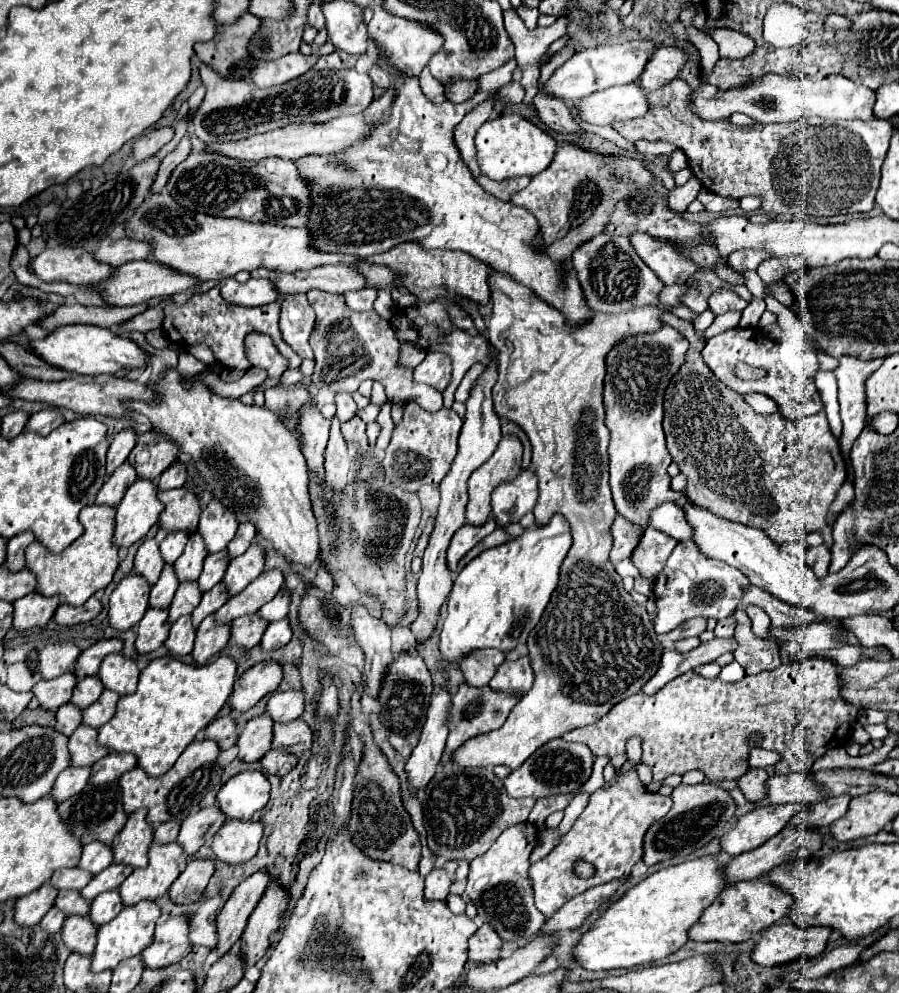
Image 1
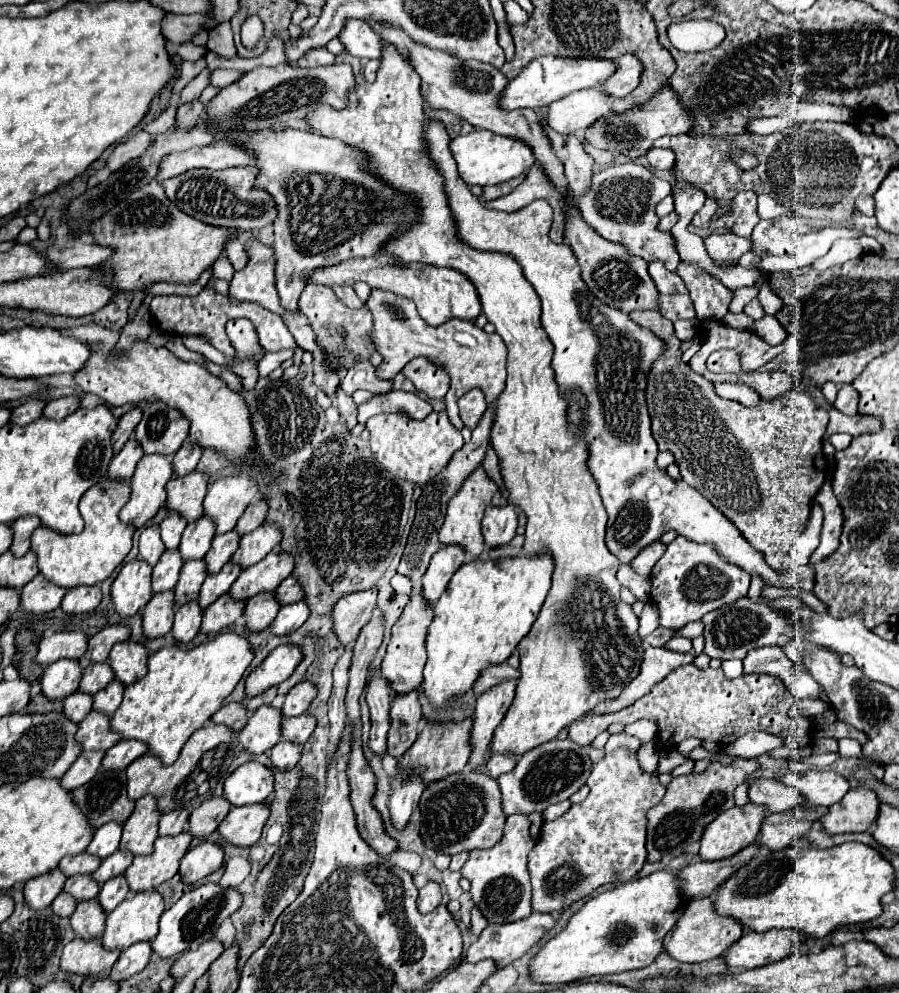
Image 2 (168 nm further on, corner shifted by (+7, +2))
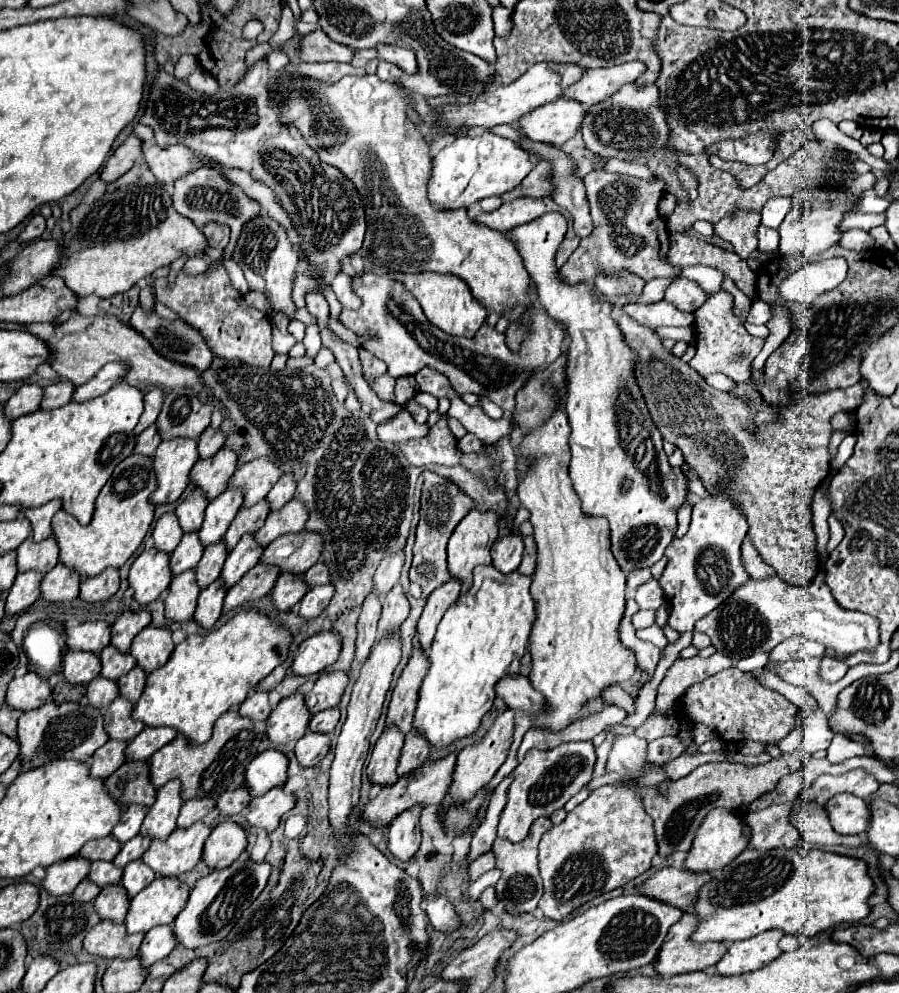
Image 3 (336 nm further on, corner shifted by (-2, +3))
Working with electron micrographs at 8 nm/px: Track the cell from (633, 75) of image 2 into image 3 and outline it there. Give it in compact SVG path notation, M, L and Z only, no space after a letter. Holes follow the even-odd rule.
M631 61L615 67L603 67L603 69L587 69L579 81L569 85L561 97L573 99L583 105L595 105L603 101L603 97L611 97L619 85L635 81L643 73L645 65L641 61Z

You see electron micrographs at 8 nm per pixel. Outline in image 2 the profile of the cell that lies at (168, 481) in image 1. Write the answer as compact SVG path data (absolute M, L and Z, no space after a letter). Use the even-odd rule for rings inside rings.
M186 442L186 444L174 454L174 458L172 458L174 476L176 476L176 478L182 478L182 476L190 474L190 472L196 468L200 456L202 456L202 450L198 450L198 446Z

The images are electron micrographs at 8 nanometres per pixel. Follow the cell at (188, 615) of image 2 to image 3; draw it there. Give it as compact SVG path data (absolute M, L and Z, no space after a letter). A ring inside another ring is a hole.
M221 577L217 581L213 581L207 589L201 591L199 605L197 605L197 611L193 617L201 627L211 629L215 625L215 621L221 617L225 593L227 593L227 587L225 587Z

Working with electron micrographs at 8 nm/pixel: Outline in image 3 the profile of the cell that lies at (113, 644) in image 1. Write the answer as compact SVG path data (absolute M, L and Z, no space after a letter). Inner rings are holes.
M147 609L141 611L125 611L113 623L113 637L111 645L115 645L121 653L127 653L131 647L133 637L151 623L151 613Z

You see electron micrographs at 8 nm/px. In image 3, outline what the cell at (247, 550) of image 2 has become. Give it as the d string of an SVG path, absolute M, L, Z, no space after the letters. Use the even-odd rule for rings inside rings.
M291 499L287 501L287 505L283 505L281 509L277 511L271 511L265 525L257 531L257 541L259 545L269 545L273 539L277 539L279 535L283 533L295 533L295 531L301 531L305 527L309 519L309 511L307 507L297 501L297 499Z

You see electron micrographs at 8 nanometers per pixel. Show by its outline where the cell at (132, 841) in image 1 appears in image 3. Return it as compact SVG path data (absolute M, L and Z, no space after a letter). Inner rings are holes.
M173 779L157 791L157 801L147 811L147 817L141 825L141 835L153 839L165 839L167 835L171 835L171 831L177 827L175 821L181 805L181 781Z

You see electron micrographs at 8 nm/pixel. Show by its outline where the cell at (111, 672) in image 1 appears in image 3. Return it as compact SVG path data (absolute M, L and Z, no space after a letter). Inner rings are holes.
M145 627L133 639L129 653L137 659L137 665L145 669L145 673L151 673L153 669L159 669L169 661L173 649L175 649L175 643L171 639L169 629Z

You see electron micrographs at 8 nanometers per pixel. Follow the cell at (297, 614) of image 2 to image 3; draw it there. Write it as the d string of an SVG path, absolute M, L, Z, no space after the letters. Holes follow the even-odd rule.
M319 585L319 587L311 587L309 593L301 599L301 609L299 615L303 619L313 619L317 615L321 615L325 611L325 607L329 605L331 597L335 593L335 587L329 585Z

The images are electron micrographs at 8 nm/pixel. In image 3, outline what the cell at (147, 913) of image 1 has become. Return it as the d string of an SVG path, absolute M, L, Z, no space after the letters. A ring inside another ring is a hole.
M155 877L151 885L147 885L141 893L131 899L131 909L125 917L127 933L147 933L155 925L171 925L179 911L185 907L189 899L187 883L181 883L177 877Z

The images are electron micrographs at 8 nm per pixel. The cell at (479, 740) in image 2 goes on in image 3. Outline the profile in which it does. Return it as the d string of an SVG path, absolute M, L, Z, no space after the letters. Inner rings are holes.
M507 709L505 713L501 713L497 717L497 721L493 723L491 731L485 735L483 741L479 741L473 747L465 747L457 755L457 763L455 763L455 769L453 769L453 781L451 781L451 787L447 791L447 799L441 803L441 807L465 805L467 801L471 801L477 795L477 791L481 787L485 787L493 779L495 771L503 765L503 761L507 757L507 751L509 751L509 745L511 745L511 737L513 737L513 717L515 717L515 711L513 709Z

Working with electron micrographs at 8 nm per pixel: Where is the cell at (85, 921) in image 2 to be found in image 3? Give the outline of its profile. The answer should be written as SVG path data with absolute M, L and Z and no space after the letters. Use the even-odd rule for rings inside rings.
M105 885L101 893L95 897L95 909L101 919L111 919L115 923L123 923L129 911L129 897L123 891L123 885Z

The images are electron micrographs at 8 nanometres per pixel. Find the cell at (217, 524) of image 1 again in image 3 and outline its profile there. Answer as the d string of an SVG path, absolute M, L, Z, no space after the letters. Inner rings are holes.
M259 457L255 461L243 463L237 469L233 479L229 481L229 489L241 487L243 495L245 495L245 503L243 505L245 507L247 505L255 505L257 501L267 497L267 493L279 481L281 475L283 475L283 471L273 461L269 461L267 457Z

